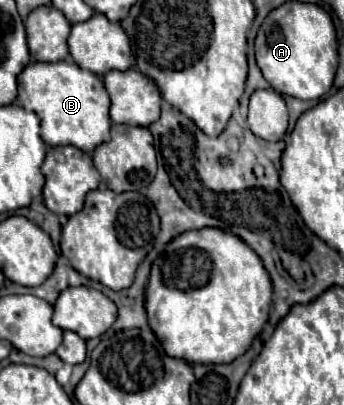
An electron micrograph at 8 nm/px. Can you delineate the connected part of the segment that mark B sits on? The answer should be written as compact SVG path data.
M58 61L58 63L30 63L20 75L18 75L18 105L22 105L26 111L34 111L40 119L40 131L42 139L48 145L74 145L82 151L92 153L100 143L110 139L110 97L104 89L104 83L98 79L98 75L80 69L76 63Z

